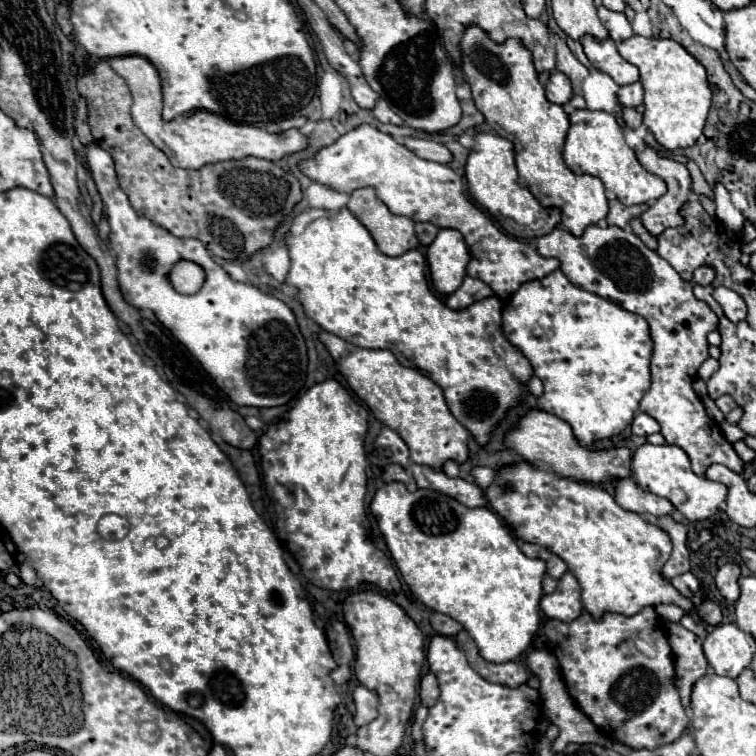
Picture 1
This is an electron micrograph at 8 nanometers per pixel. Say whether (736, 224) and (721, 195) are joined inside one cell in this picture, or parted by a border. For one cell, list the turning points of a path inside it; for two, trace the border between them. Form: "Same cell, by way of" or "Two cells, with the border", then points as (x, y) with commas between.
Same cell, by way of (730, 210)

